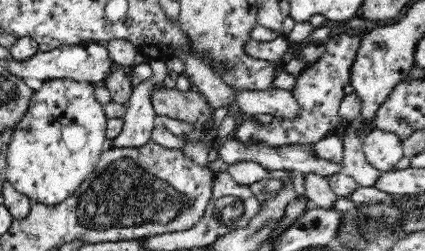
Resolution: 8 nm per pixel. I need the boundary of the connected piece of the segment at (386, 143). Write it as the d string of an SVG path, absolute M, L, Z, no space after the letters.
M374 128L363 137L363 152L372 167L380 172L391 171L402 159L402 139L395 133Z

